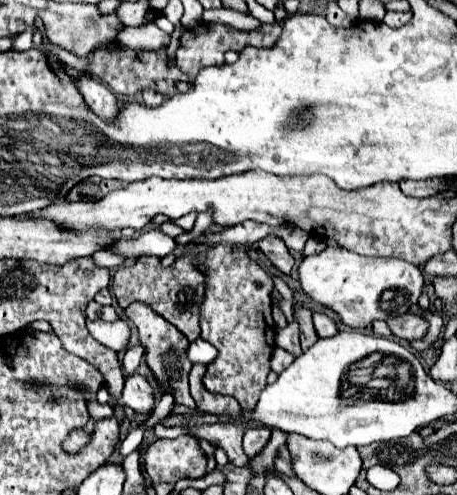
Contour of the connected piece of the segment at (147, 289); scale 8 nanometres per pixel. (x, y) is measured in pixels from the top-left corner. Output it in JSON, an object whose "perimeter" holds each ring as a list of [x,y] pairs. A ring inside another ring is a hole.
{"perimeter":[[[186,253],[178,257],[170,267],[162,267],[162,259],[158,257],[140,257],[130,267],[118,267],[112,279],[112,291],[118,305],[124,309],[134,301],[148,303],[154,311],[158,311],[166,321],[178,327],[188,341],[194,341],[200,335],[200,305],[204,301],[206,277],[198,267],[198,259],[194,253]]]}

